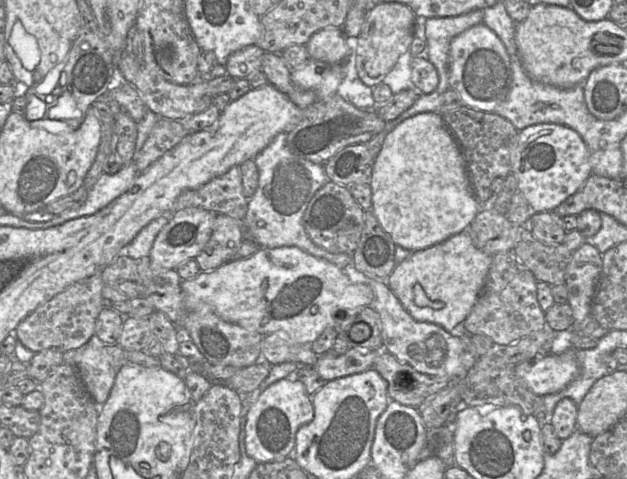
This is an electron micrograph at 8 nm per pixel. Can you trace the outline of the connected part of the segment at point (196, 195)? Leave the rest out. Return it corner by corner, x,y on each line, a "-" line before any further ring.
235,165
200,188
184,191
175,201
172,213
194,207
243,221
248,200
244,195
240,165

